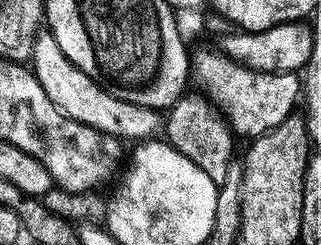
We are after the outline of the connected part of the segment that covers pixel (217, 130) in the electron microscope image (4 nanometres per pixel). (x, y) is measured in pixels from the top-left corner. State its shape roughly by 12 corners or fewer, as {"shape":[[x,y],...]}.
{"shape":[[189,90],[166,111],[166,139],[210,181],[234,168],[232,124]]}

